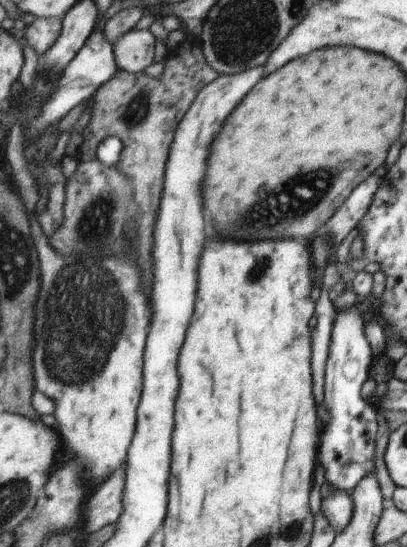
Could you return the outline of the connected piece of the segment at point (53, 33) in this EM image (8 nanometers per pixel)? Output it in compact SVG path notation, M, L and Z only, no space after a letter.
M58 17L38 18L26 33L27 45L31 45L41 57L58 43L63 31L62 19Z

